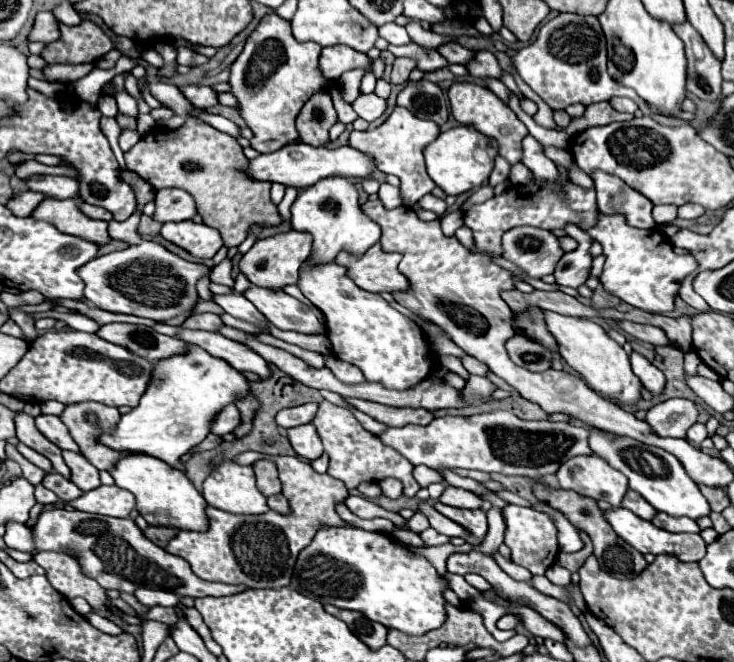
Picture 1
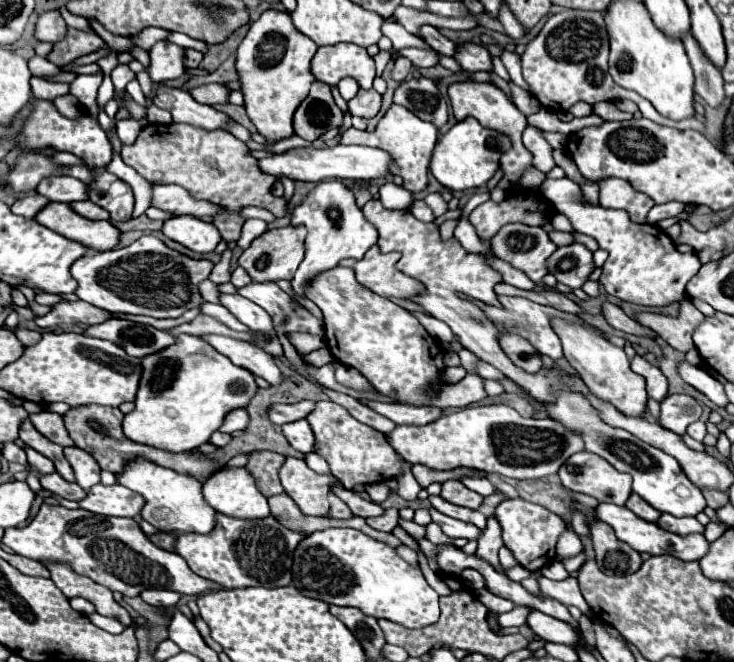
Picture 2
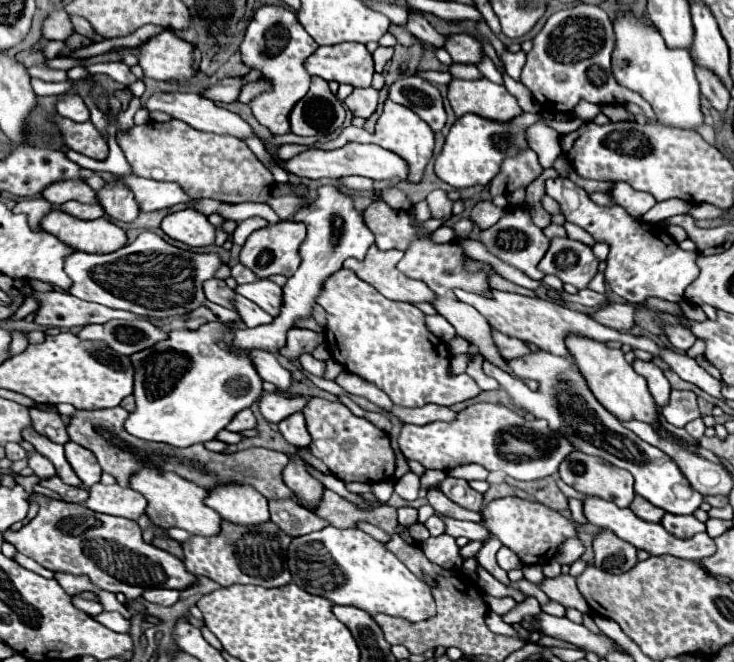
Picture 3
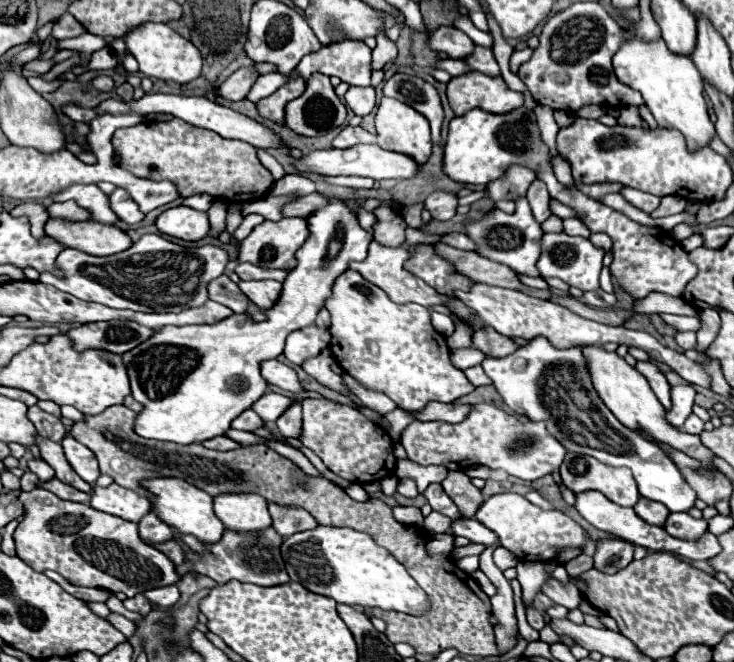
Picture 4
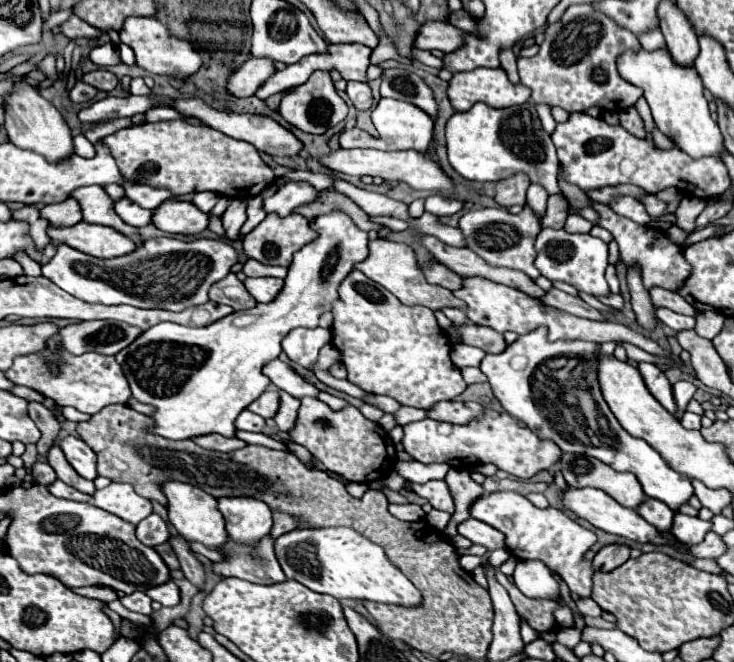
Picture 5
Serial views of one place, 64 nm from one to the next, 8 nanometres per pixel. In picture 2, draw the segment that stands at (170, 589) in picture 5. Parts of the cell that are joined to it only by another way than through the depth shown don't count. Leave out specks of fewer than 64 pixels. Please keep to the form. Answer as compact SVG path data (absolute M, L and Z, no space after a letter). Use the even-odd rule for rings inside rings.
M144 590L140 594L140 598L152 606L164 606L164 608L170 608L174 606L178 600L180 600L180 594L178 592L172 592L172 590Z

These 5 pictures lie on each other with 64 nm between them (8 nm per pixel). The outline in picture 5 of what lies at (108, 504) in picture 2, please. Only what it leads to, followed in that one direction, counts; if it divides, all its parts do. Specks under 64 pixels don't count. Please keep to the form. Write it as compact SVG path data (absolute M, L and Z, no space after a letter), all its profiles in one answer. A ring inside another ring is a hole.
M110 484L94 494L94 506L130 522L138 524L152 514L152 502L134 492L130 484Z

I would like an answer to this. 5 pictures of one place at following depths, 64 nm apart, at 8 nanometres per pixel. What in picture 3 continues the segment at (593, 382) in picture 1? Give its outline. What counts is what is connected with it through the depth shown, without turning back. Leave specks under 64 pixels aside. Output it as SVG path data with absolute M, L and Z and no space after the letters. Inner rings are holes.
M568 336L566 344L568 344L568 352L576 358L580 372L584 372L584 378L588 380L590 390L594 392L594 396L598 398L598 402L600 402L606 410L610 410L610 412L612 412L618 420L622 420L622 422L630 422L630 420L646 422L646 424L654 426L654 430L656 430L662 438L666 438L666 440L670 440L670 442L674 442L674 444L680 444L680 446L686 448L688 452L698 454L698 446L696 446L694 442L686 442L686 440L682 440L682 438L670 434L668 430L664 430L664 428L660 426L660 420L658 420L660 410L658 410L656 402L652 400L652 396L650 396L650 392L648 392L648 386L644 384L644 378L642 378L640 374L636 374L634 368L624 360L622 350L610 350L610 348L608 348L606 344L602 344L602 342L584 340L584 338L580 338L580 336Z

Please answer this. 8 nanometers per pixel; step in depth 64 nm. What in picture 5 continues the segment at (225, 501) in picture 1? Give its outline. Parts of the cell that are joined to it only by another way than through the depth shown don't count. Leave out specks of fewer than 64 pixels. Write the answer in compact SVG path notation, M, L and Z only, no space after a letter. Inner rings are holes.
M220 498L218 508L226 520L228 536L246 546L254 546L272 528L272 510L256 498Z

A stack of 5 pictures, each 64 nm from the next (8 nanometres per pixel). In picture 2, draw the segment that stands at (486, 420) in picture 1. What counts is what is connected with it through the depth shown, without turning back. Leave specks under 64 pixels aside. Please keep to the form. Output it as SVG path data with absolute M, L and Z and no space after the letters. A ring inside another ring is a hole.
M504 404L464 408L428 426L396 426L388 434L388 442L410 464L424 464L432 470L470 466L516 480L536 480L556 474L568 456L584 450L580 436L564 430L562 424L548 418L522 418L514 408Z

